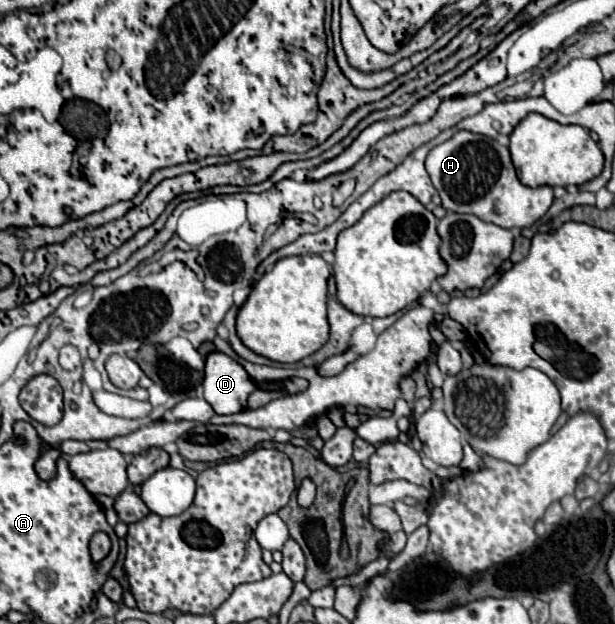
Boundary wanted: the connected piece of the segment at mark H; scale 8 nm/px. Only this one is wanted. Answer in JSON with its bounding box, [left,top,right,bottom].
[425,131,553,229]

